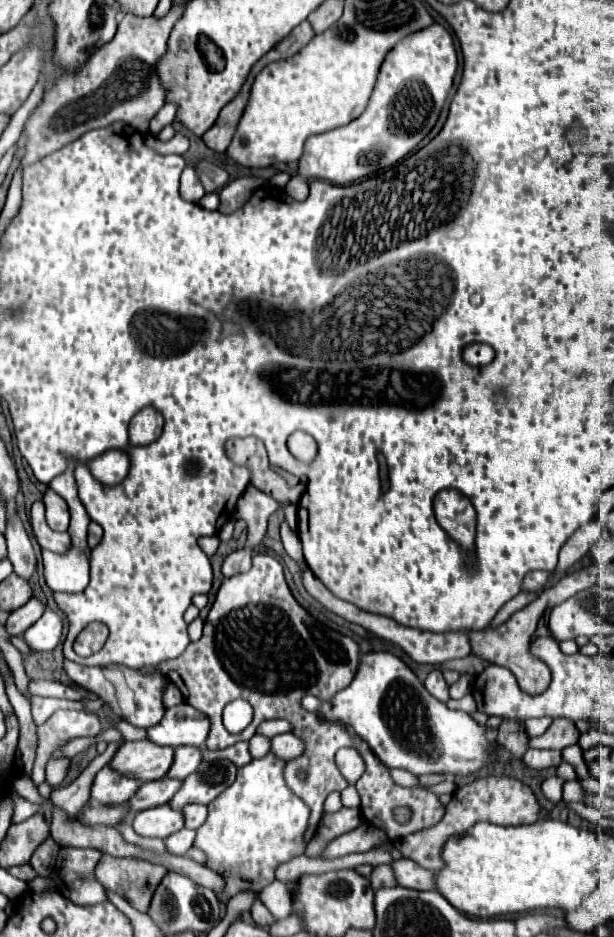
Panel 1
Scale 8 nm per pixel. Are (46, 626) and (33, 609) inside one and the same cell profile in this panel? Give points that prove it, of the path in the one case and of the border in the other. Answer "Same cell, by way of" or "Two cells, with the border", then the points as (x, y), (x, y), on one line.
Two cells, with the border (22, 637), (28, 631), (28, 628), (32, 626), (32, 624), (35, 624), (38, 620), (40, 620), (40, 618), (44, 615), (44, 612), (47, 609)

